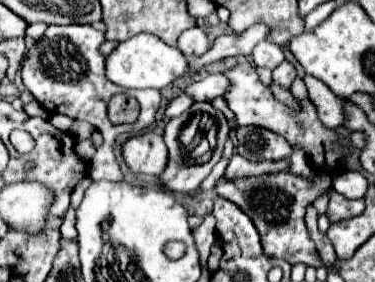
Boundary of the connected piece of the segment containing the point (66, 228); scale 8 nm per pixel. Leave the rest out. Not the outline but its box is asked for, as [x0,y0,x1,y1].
[61,208,77,240]

